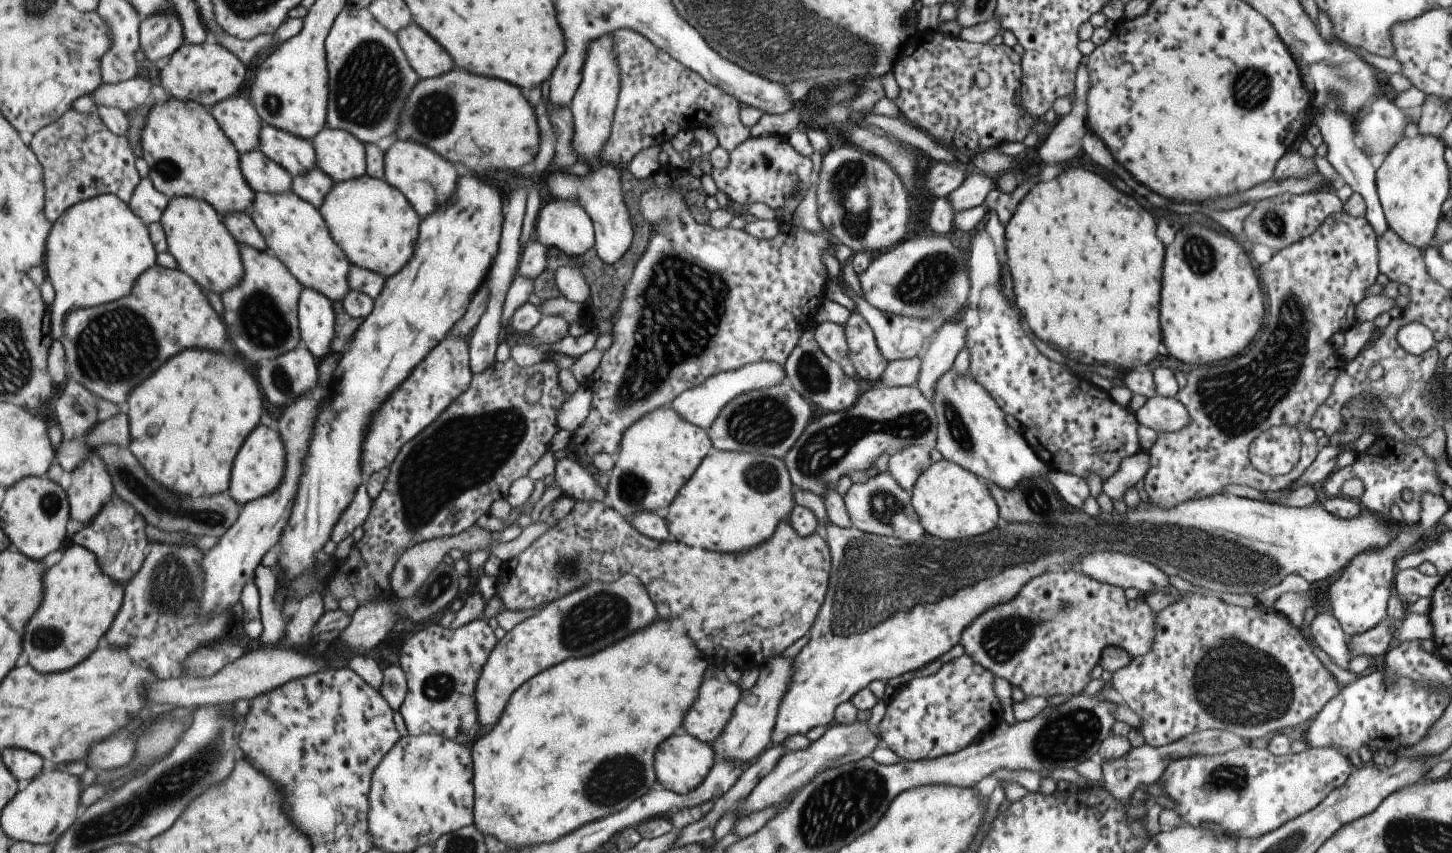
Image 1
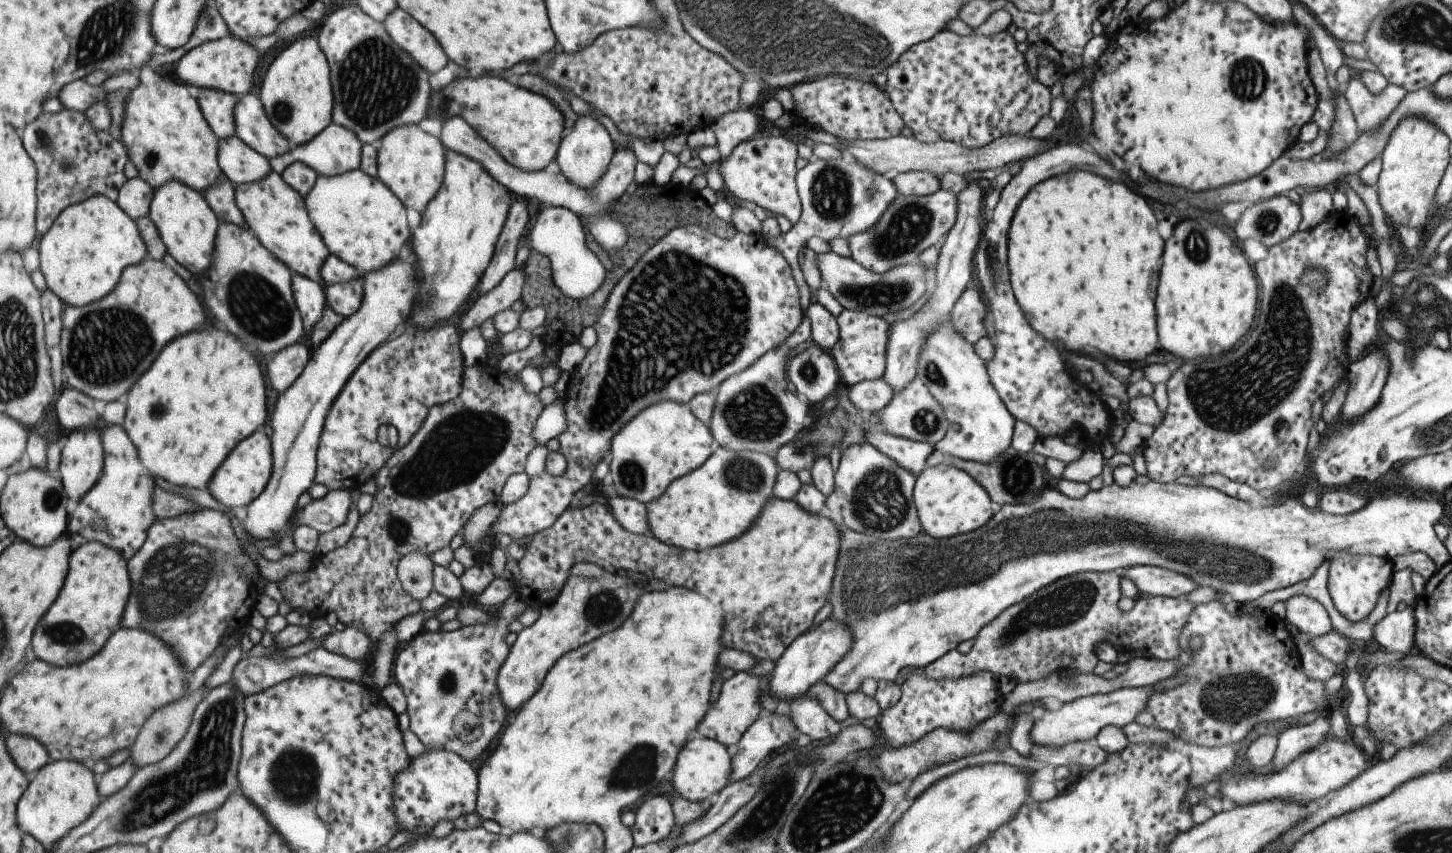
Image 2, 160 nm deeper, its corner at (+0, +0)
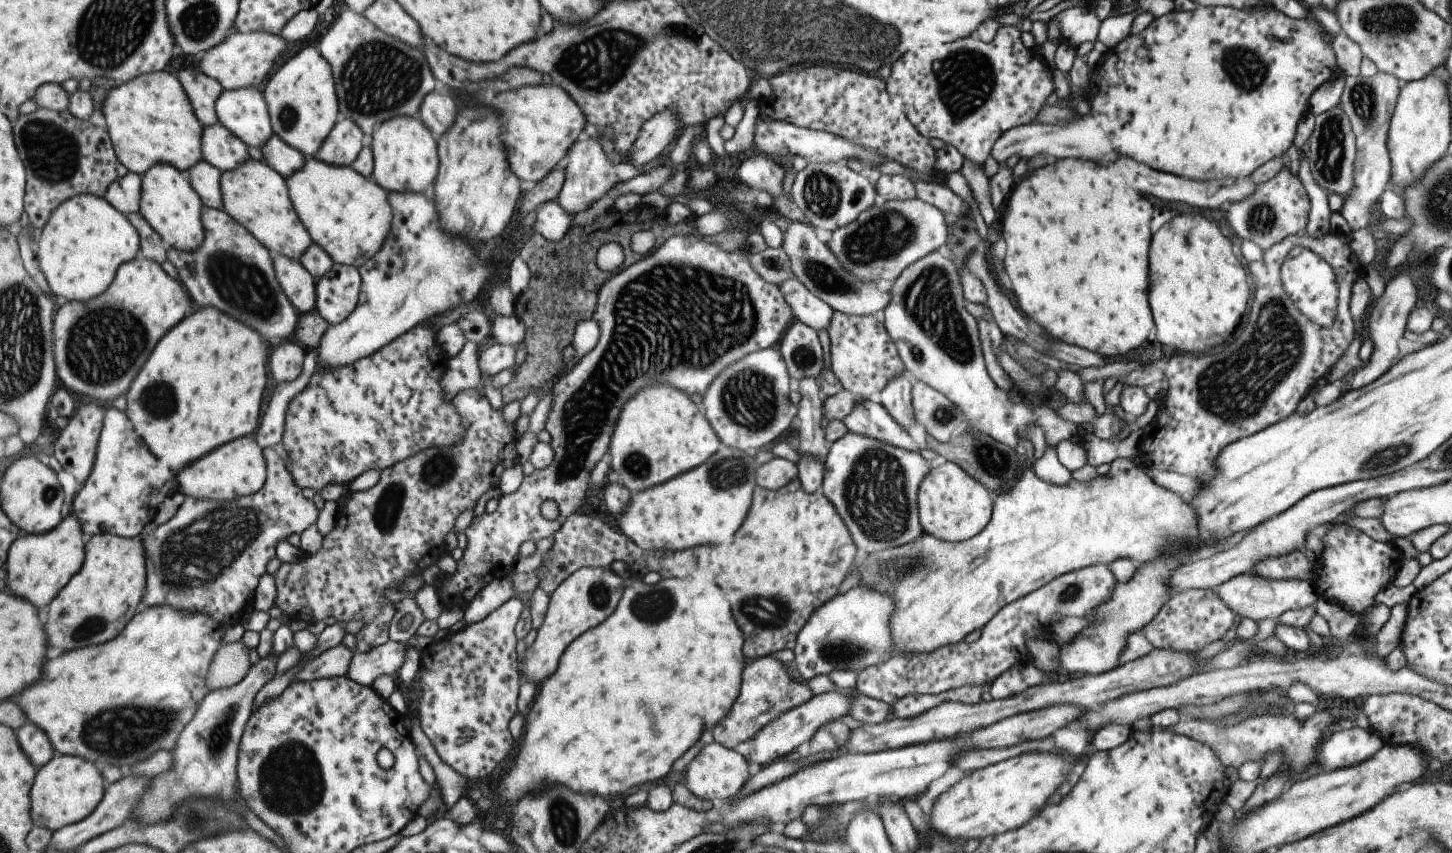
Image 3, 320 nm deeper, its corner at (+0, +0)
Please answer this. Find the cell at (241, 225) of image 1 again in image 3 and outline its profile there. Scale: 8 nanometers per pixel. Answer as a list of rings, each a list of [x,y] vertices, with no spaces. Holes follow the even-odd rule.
[[[203,160],[203,162],[195,164],[187,173],[204,205],[217,210],[226,210],[225,202],[223,202],[223,190],[221,190],[223,174],[219,168]]]

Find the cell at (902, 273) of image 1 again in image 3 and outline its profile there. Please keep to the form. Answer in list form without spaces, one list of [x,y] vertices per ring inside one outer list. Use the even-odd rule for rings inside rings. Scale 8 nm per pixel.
[[[787,222],[787,228],[783,230],[782,236],[780,248],[785,252],[785,256],[789,256],[789,266],[795,278],[833,311],[855,316],[869,314],[878,316],[889,304],[889,290],[882,292],[877,288],[877,282],[857,278],[855,274],[844,270],[826,244],[819,242],[810,225],[807,226],[803,222]]]

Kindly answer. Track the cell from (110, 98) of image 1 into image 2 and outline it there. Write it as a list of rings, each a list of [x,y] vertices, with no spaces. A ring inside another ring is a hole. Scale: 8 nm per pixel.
[[[85,79],[65,85],[59,91],[57,98],[61,101],[65,109],[85,112],[99,101],[105,101],[105,90],[101,86],[93,86]]]

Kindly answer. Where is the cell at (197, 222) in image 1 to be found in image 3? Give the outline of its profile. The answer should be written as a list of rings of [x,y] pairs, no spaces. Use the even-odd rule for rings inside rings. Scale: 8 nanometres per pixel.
[[[155,164],[142,176],[143,198],[140,214],[153,226],[166,246],[183,252],[195,252],[203,246],[207,236],[203,222],[203,200],[191,184],[190,175],[172,164]]]

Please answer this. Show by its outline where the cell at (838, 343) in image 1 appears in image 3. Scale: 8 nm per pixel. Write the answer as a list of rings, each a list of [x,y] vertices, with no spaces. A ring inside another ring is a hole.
[[[785,280],[779,285],[779,292],[783,294],[785,302],[789,304],[794,318],[813,328],[815,332],[829,328],[833,310],[822,302],[817,296],[813,296],[799,280]]]

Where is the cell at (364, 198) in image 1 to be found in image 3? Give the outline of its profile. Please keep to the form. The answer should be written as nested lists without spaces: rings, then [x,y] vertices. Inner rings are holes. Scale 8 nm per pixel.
[[[309,157],[303,170],[297,170],[297,174],[289,176],[286,180],[299,218],[311,232],[315,243],[325,250],[326,255],[335,260],[335,264],[359,268],[363,266],[363,262],[367,262],[371,256],[375,256],[381,250],[383,242],[391,232],[394,211],[391,210],[386,192],[377,183],[359,175],[353,168],[333,166],[315,157]]]

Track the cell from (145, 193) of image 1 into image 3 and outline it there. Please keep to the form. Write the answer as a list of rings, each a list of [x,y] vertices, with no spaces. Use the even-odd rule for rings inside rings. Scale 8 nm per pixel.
[[[128,172],[124,177],[111,184],[106,200],[123,215],[140,213],[143,198],[142,176]]]

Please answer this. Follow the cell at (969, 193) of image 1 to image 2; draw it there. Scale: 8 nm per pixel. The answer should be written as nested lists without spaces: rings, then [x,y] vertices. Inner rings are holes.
[[[937,189],[933,194],[897,196],[879,215],[877,222],[863,232],[846,238],[850,259],[874,273],[918,262],[918,256],[930,246],[941,242],[956,219],[955,195]]]

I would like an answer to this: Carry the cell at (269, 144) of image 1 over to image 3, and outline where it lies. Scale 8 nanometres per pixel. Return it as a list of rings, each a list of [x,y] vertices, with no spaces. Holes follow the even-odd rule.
[[[249,87],[225,89],[217,98],[215,110],[221,123],[251,148],[263,150],[275,136],[270,107],[261,90]]]

